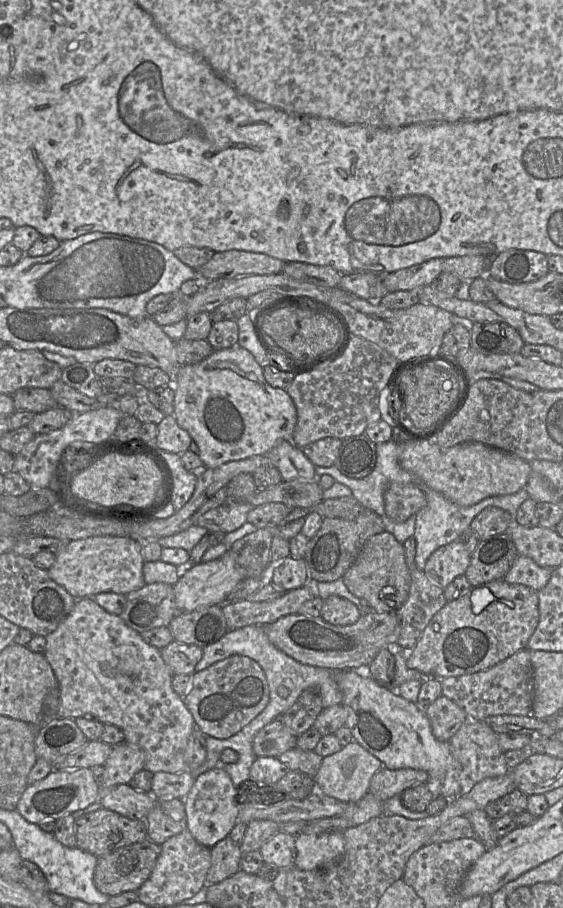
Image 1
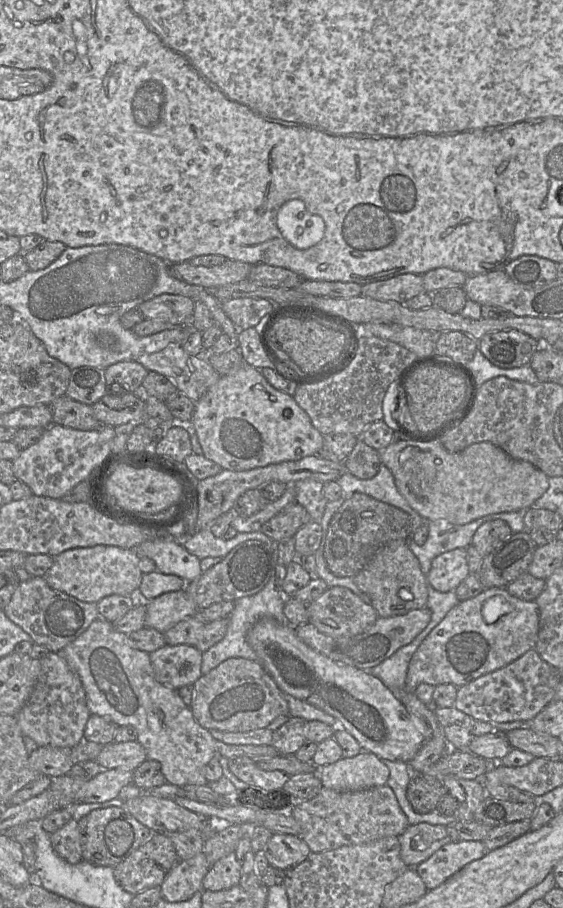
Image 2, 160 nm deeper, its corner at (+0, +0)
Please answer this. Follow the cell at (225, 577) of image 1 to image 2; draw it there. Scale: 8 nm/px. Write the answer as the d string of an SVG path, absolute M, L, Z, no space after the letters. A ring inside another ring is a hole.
M184 589L164 593L146 602L145 627L164 633L180 621L198 615L200 609Z

